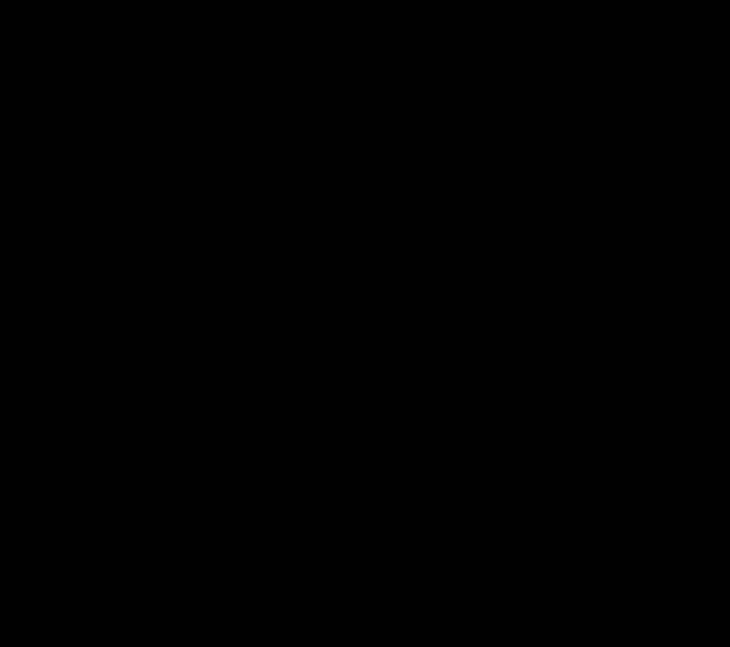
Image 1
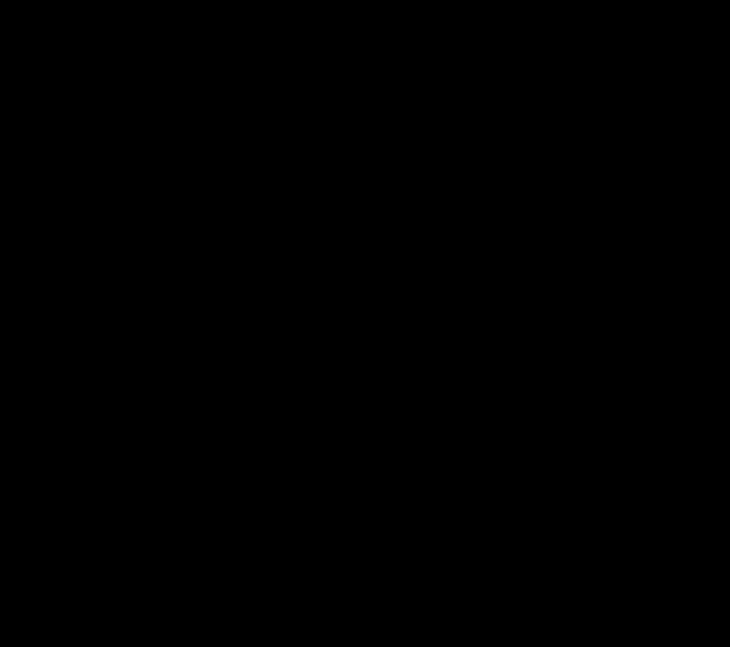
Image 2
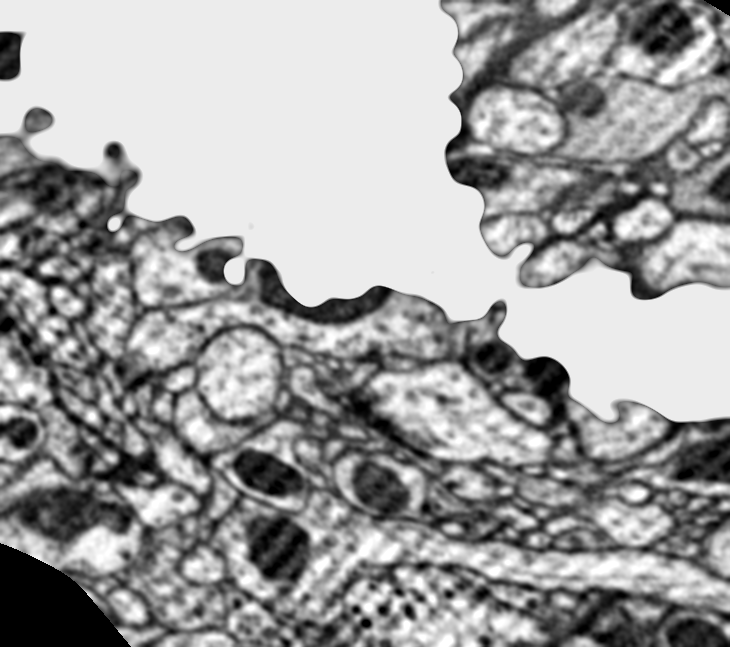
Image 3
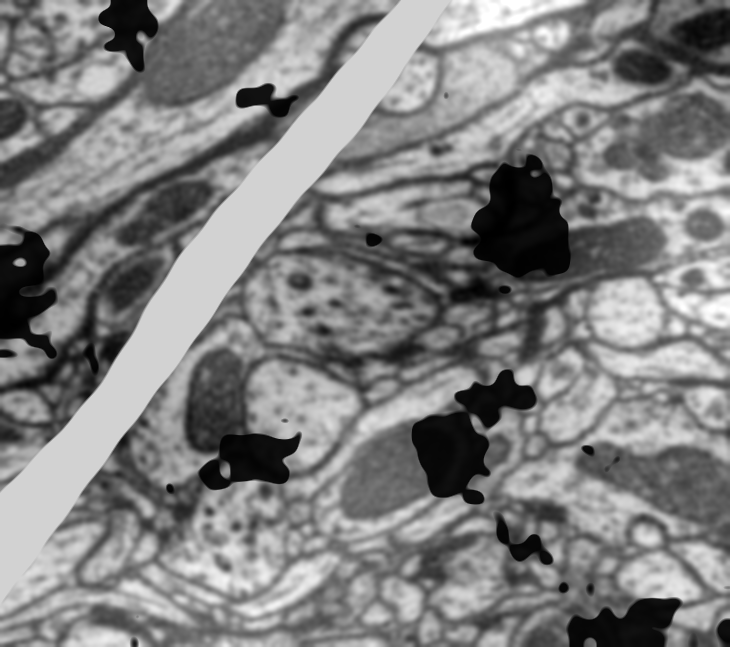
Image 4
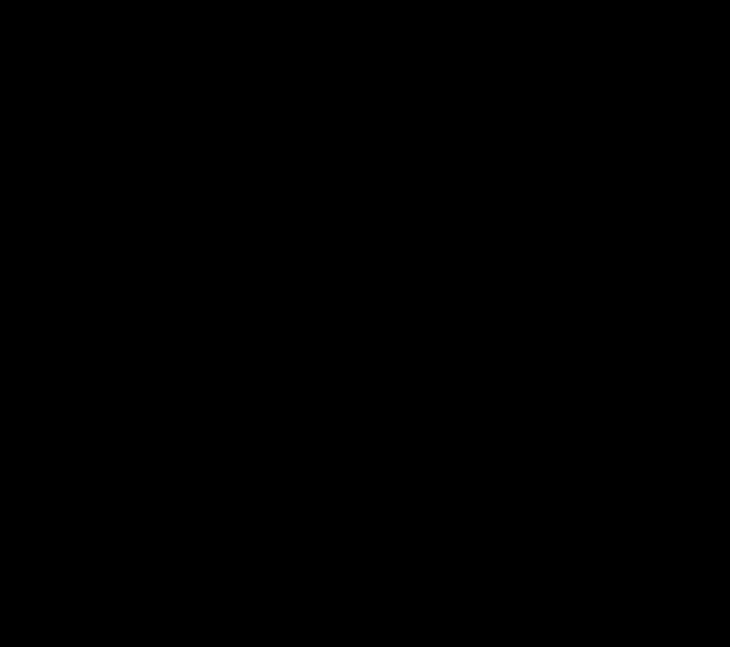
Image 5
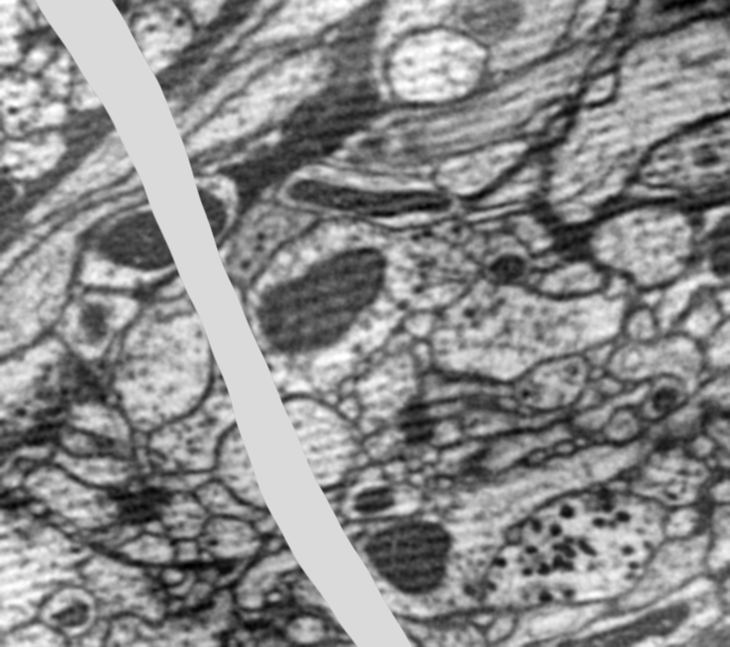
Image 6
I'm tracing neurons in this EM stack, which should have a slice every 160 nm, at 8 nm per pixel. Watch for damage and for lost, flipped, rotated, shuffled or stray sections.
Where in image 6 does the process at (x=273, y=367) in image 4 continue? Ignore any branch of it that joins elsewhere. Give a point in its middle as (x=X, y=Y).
(x=307, y=444)

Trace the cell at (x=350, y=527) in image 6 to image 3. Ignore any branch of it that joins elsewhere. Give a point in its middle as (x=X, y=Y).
(x=164, y=505)

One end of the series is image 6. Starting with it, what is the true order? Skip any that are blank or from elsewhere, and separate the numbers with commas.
6, 3, 4

